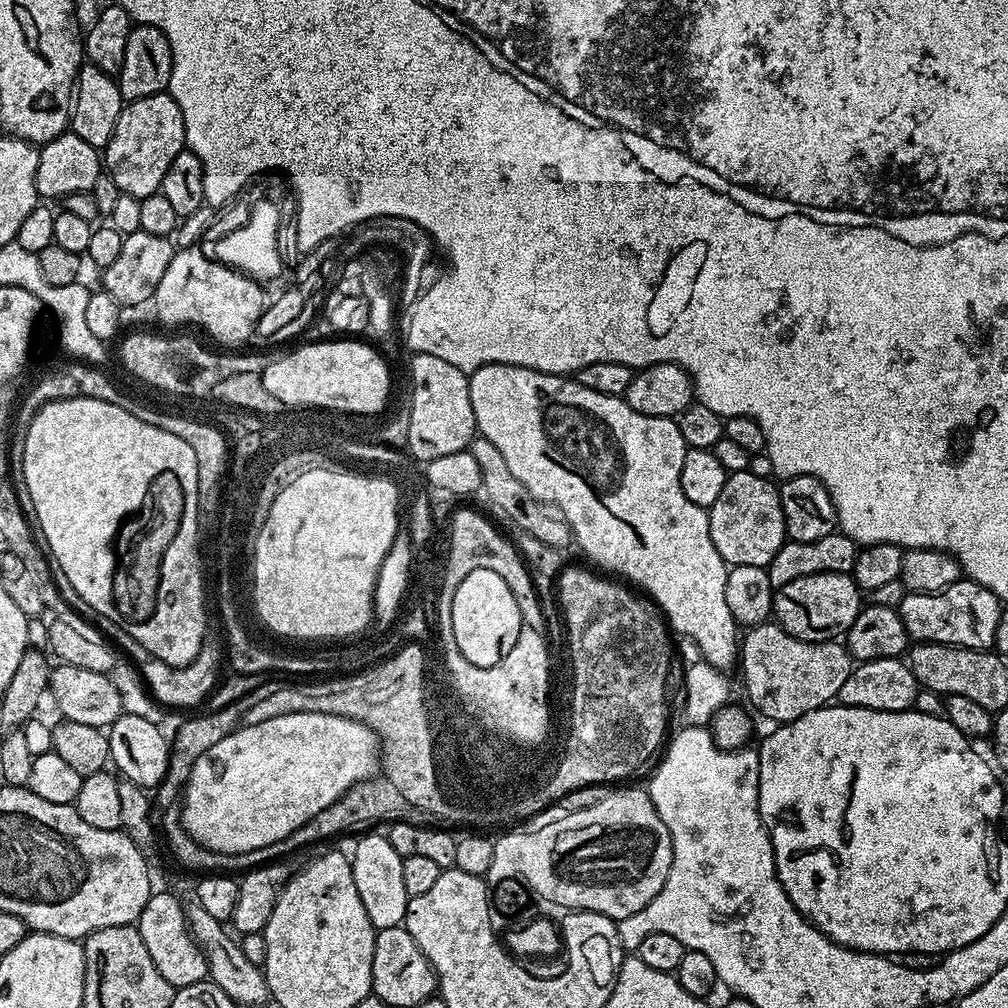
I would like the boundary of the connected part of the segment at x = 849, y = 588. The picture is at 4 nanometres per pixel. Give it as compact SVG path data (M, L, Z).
M823 572L796 578L775 589L772 610L775 623L794 638L811 644L836 642L847 637L862 607L862 590L847 572Z

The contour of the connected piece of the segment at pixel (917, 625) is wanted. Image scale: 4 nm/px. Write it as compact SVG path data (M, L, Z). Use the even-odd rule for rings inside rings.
M961 578L940 592L909 591L898 611L913 641L988 650L996 643L1001 607L1002 601L990 590L970 579Z

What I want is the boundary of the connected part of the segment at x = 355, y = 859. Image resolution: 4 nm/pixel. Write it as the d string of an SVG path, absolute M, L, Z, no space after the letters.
M364 834L359 837L356 849L350 852L352 861L352 873L354 874L354 886L358 886L358 898L362 898L362 906L366 906L366 914L370 914L370 922L377 930L381 928L398 928L403 925L406 906L410 897L406 894L406 882L402 878L402 862L404 857L390 846L387 835L372 836L376 834Z

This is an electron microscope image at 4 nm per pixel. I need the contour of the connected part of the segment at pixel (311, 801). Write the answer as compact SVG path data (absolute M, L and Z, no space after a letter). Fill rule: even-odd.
M292 712L284 714L282 717L268 718L257 724L245 723L222 738L220 742L206 750L198 762L190 770L188 784L183 789L182 807L184 828L188 831L190 838L196 843L200 843L204 848L212 852L220 852L223 856L246 854L247 851L262 850L263 847L270 846L271 843L281 842L290 837L290 834L306 825L322 810L326 810L338 798L342 798L348 790L361 783L375 777L381 771L381 748L380 740L372 728L366 727L362 722L351 720L345 716L335 716L334 714L322 714L321 712Z

